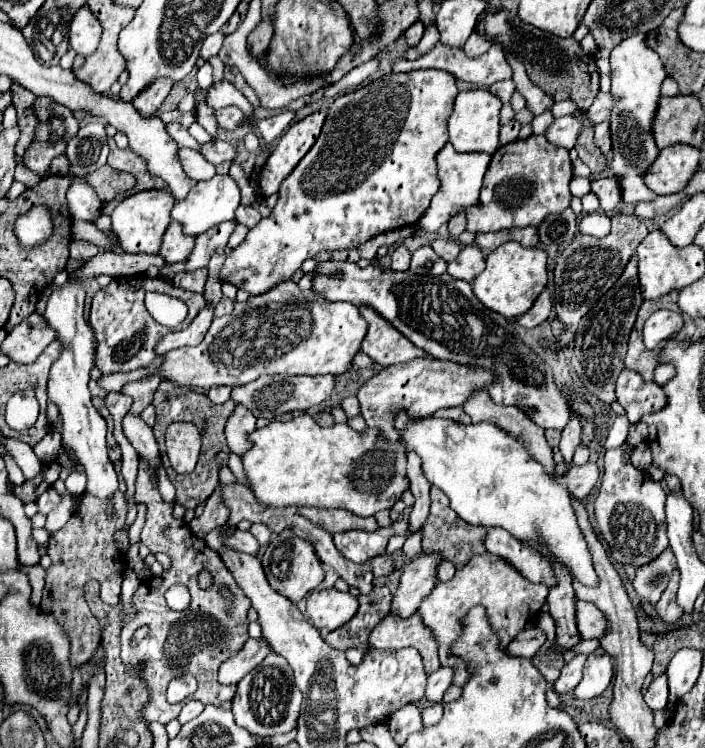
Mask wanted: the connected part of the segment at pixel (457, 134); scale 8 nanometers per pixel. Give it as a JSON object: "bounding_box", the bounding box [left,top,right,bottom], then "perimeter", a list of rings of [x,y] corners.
{"bounding_box":[448,89,502,155],"perimeter":[[[472,89],[472,91],[458,93],[452,115],[448,117],[448,137],[450,137],[450,143],[454,145],[454,149],[460,153],[482,151],[482,153],[492,155],[500,147],[500,139],[498,139],[500,107],[502,107],[500,99],[494,97],[486,89]]]}

